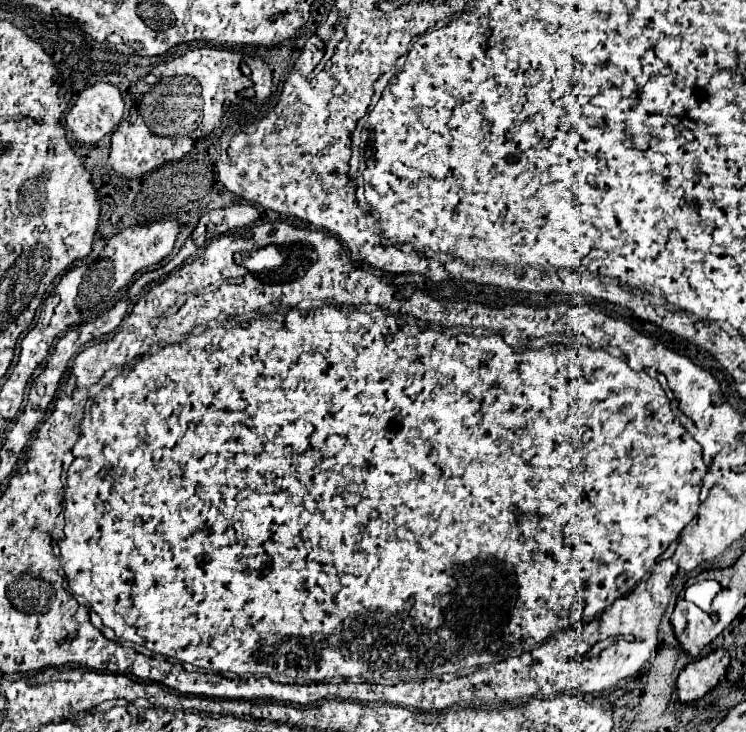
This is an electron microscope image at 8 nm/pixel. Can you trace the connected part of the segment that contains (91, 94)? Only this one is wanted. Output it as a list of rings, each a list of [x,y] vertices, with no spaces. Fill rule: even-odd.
[[[94,84],[86,88],[66,116],[66,128],[76,140],[94,144],[114,132],[124,116],[124,100],[116,86]]]

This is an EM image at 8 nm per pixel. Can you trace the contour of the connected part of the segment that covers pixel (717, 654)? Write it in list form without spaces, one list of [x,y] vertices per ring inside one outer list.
[[[724,648],[712,650],[708,656],[690,662],[680,670],[678,694],[682,702],[694,702],[712,690],[718,680],[726,674],[730,664],[730,654]]]

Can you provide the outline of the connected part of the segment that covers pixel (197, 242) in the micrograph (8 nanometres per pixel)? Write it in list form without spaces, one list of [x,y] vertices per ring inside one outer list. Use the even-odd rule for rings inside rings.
[[[232,204],[218,210],[210,210],[202,214],[194,232],[188,236],[188,240],[174,258],[189,258],[204,246],[204,242],[210,242],[212,238],[226,234],[228,230],[250,226],[258,218],[260,212],[252,204]]]

